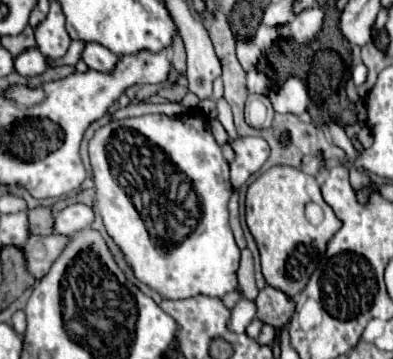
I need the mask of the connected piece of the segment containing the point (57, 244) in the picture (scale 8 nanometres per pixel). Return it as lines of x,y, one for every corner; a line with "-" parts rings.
58,233
46,235
46,237
30,235
30,239
28,239
26,247
24,247
24,255
28,259
30,273
36,279
42,279
50,271
52,263
60,257
60,253
68,245
68,241
70,241
68,237
62,237

